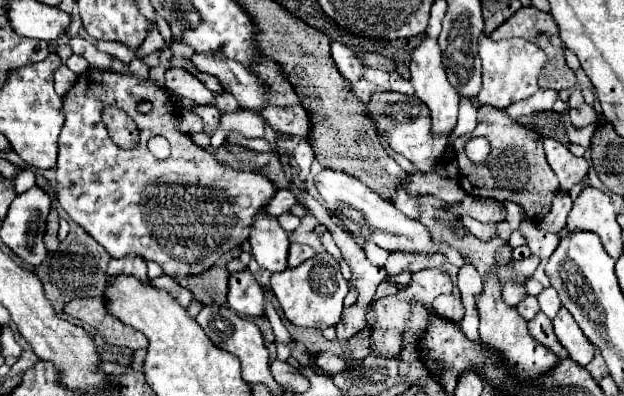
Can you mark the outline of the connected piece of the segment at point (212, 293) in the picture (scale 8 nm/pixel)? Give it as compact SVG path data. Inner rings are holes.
M240 248L224 254L214 268L210 268L208 272L200 274L200 276L192 276L188 280L178 280L184 288L188 288L192 292L192 296L202 302L202 304L218 304L218 306L226 306L226 294L228 294L228 278L230 278L230 270L228 270L228 262L240 256Z

